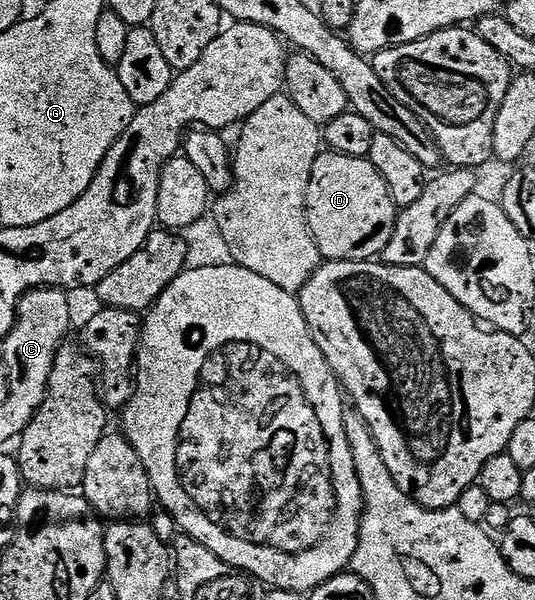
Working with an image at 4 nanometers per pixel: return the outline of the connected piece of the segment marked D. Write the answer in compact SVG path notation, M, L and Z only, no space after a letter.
M325 150L312 166L310 185L304 198L304 214L308 216L308 228L318 245L321 260L362 263L383 256L386 245L390 245L390 237L394 237L398 208L390 197L386 181L382 181L382 173L374 169L368 158L346 157L336 151Z

